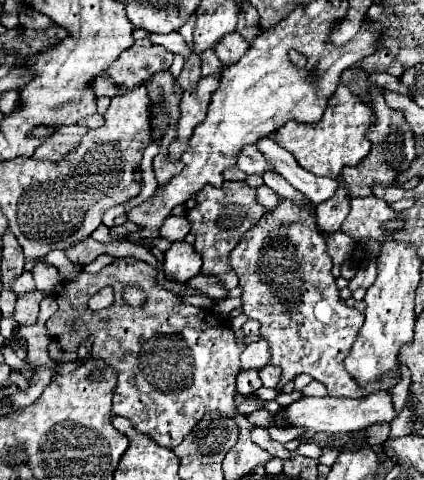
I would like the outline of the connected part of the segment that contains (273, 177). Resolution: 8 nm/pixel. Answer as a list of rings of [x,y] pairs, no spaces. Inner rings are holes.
[[[266,171],[266,173],[262,173],[262,179],[264,179],[264,185],[268,185],[272,191],[280,193],[282,197],[288,197],[288,199],[292,199],[292,201],[304,203],[304,201],[302,201],[302,195],[298,195],[296,189],[294,189],[282,175],[278,175],[278,173],[274,173],[274,171]]]

